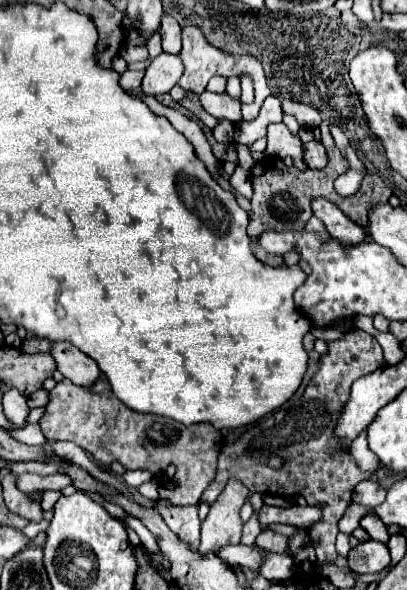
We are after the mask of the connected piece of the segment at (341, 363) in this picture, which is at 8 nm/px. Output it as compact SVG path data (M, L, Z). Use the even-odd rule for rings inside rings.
M356 330L356 332L346 332L346 336L342 340L336 340L336 342L328 342L328 354L320 358L320 370L316 372L316 376L312 378L312 382L308 384L306 392L304 392L304 398L308 400L306 404L306 410L296 410L296 412L274 412L266 418L262 418L256 426L248 426L244 432L242 432L242 438L236 440L234 444L228 444L222 448L220 452L220 458L218 458L218 474L216 478L212 480L212 484L206 488L202 500L206 502L214 502L220 492L224 490L226 482L232 478L232 474L240 474L240 482L246 484L246 488L250 490L250 494L254 492L260 492L260 494L276 494L276 496L294 496L294 494L300 494L306 498L306 502L310 506L320 506L320 504L326 504L322 508L322 518L314 526L308 530L308 534L312 540L314 540L314 549L318 562L316 564L322 564L324 568L330 570L330 566L334 570L340 570L342 574L344 572L350 572L348 568L348 562L344 556L340 556L336 552L336 534L338 534L338 520L344 516L346 508L352 504L352 490L358 482L362 480L370 480L374 472L366 472L366 470L360 470L356 460L350 456L350 448L344 448L344 452L340 452L340 456L336 452L332 452L332 436L334 436L334 428L336 428L336 420L340 418L340 412L342 412L342 406L344 402L348 402L348 396L350 396L350 386L354 384L354 380L358 380L360 376L366 376L366 374L372 374L374 370L382 368L384 366L384 356L382 356L382 348L380 344L374 346L374 338L362 330ZM268 456L280 456L286 460L286 466L282 470L270 470L264 460L268 460Z

